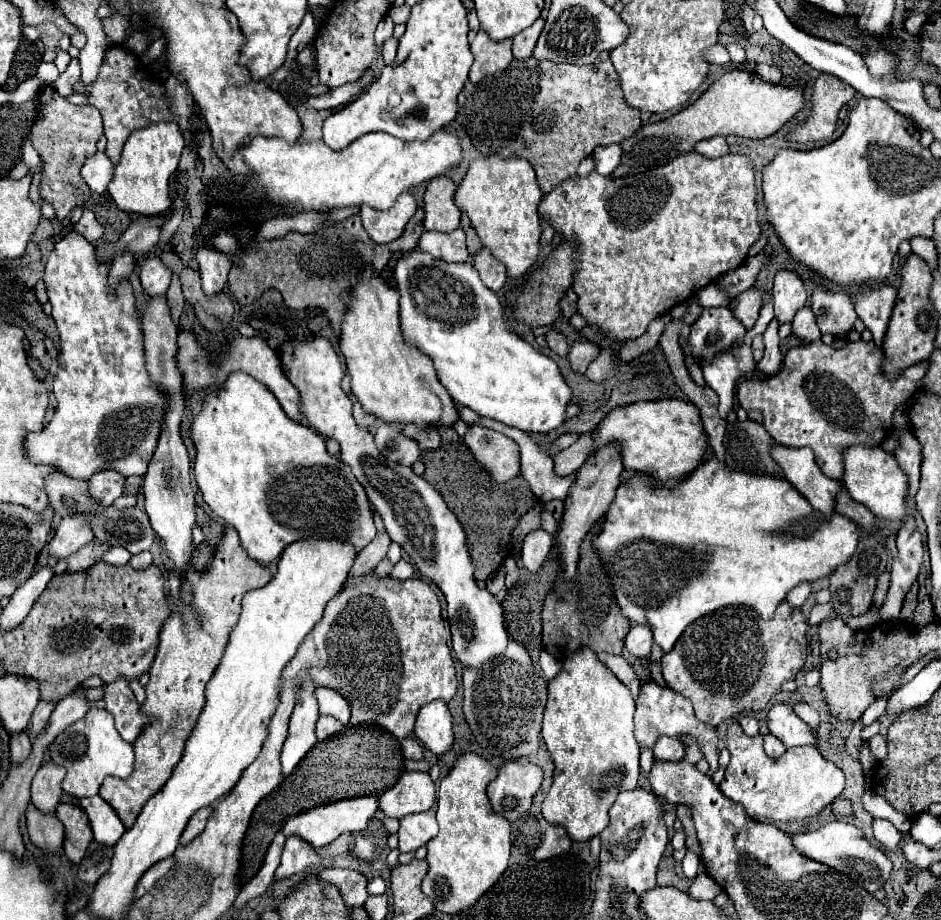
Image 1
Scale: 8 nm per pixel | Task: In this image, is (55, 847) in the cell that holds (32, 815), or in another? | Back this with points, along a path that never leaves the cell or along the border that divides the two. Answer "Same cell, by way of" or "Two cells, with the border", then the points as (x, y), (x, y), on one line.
Same cell, by way of (52, 839)

